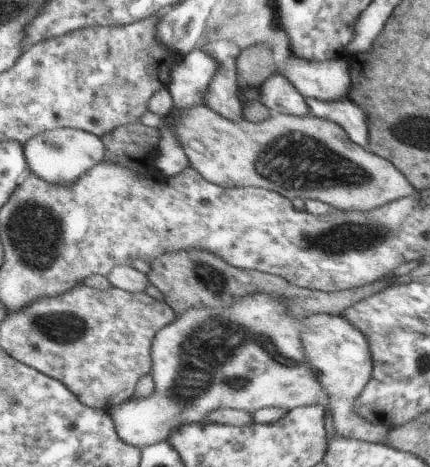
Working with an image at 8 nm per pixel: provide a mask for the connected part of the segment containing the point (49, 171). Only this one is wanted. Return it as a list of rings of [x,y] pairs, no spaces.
[[[72,127],[43,132],[27,140],[24,146],[28,169],[38,178],[53,185],[72,187],[86,172],[102,162],[106,156],[106,144],[94,133]]]

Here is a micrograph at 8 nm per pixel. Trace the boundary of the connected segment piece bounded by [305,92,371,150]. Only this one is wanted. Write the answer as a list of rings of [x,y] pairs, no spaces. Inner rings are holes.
[[[349,96],[334,100],[306,97],[305,101],[314,116],[336,121],[349,135],[349,139],[362,148],[371,149],[368,110]]]

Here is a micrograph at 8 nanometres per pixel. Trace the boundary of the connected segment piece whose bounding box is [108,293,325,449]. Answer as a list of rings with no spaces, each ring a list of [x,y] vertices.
[[[250,293],[241,296],[236,299],[230,306],[224,308],[208,308],[208,307],[190,307],[183,313],[175,316],[175,319],[169,325],[161,328],[156,334],[156,341],[152,346],[153,357],[153,370],[150,372],[153,376],[153,380],[156,386],[156,392],[154,395],[143,400],[124,401],[119,405],[114,405],[108,409],[113,417],[114,424],[118,436],[128,444],[134,445],[139,449],[144,446],[150,446],[160,441],[166,441],[169,437],[170,431],[176,427],[181,427],[184,423],[212,423],[207,416],[210,411],[217,409],[218,407],[228,407],[231,409],[243,409],[246,411],[257,411],[264,407],[276,407],[283,408],[285,411],[295,409],[298,407],[314,407],[316,405],[322,405],[324,400],[324,392],[322,383],[319,381],[317,374],[313,371],[313,368],[308,362],[308,356],[306,356],[306,350],[304,350],[304,342],[302,342],[302,324],[306,320],[307,316],[295,315],[291,311],[291,302],[286,295],[273,295],[272,293]]]

